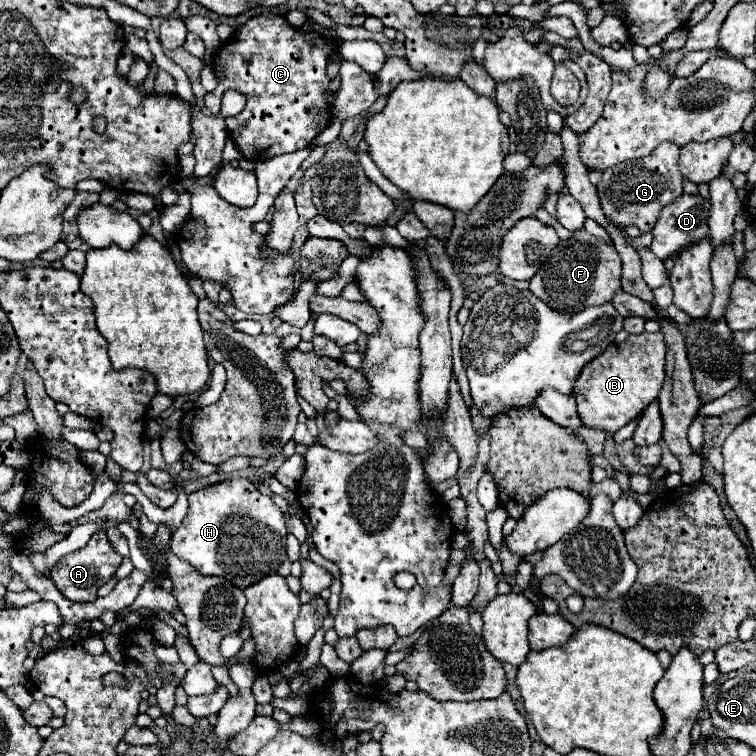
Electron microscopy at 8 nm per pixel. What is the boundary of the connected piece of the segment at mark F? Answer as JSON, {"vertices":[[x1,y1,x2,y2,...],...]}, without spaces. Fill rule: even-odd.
{"vertices":[[585,230,573,232,571,238,559,240,549,254,547,262,541,264,537,274,531,278,531,292,547,302,551,308,573,314,587,306,599,306,611,302,613,294,621,288,621,258,611,242,605,242]]}

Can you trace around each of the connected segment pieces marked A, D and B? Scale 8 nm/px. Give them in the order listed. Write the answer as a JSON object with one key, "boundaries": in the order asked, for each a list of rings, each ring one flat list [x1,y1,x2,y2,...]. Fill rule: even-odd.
{"boundaries":[[[101,530,97,532,89,544,77,552,71,552,67,556,63,556,51,570,51,580,55,582,55,586,59,588,59,592,69,598,71,602,93,602,97,600,97,590,109,582,109,578,115,574,117,566,123,562,123,556,111,546,107,532]],[[683,194,681,198,665,206,651,230,653,254,665,260,669,254,677,252,677,248,683,248,685,244,691,246,703,240,709,232,709,208,711,202,691,194]],[[643,332,639,336,629,336,621,344,611,344,605,350,605,354,597,356,581,370,581,374,575,382,575,388,573,388,579,418,587,428,605,430,605,432,613,434,619,428,627,426,631,420,635,420,651,402,657,400,663,382,665,382,665,342,663,342,661,332,657,332,657,334]]]}

